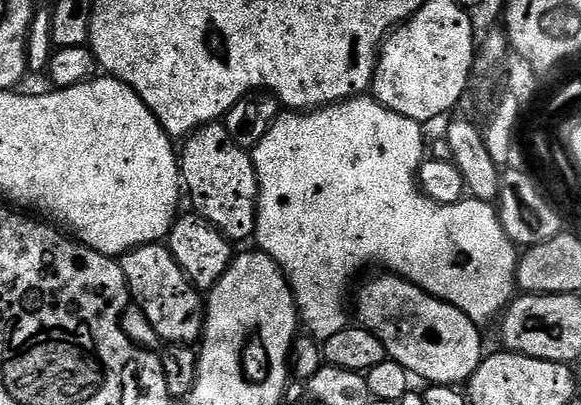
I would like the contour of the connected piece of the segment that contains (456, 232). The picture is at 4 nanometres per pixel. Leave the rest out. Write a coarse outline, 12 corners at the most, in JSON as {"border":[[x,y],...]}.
{"border":[[371,96],[283,112],[253,235],[319,340],[366,266],[477,324],[517,294],[490,202],[419,188]]}

